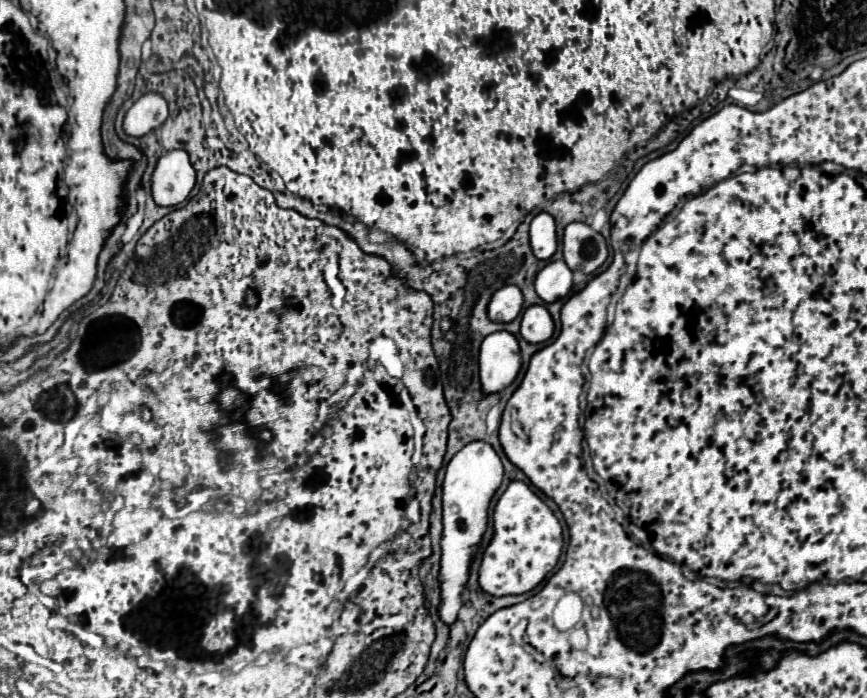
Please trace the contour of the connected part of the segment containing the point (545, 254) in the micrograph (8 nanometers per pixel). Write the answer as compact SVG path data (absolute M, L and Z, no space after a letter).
M540 212L538 216L534 216L530 224L530 246L534 250L534 256L540 260L548 260L556 252L556 226L550 214Z

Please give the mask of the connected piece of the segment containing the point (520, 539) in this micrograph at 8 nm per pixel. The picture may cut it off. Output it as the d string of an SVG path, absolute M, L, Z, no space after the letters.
M510 482L494 508L494 536L488 542L478 582L492 596L518 596L534 590L558 564L562 552L562 526L552 510L524 484Z

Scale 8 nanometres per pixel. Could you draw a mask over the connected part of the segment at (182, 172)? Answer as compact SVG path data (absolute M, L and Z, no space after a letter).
M186 150L166 152L152 174L152 198L158 206L182 204L196 184L196 170Z

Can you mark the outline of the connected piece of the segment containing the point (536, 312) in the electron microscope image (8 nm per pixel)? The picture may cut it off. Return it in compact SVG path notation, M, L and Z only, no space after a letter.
M540 304L530 306L524 314L522 314L522 326L520 326L520 336L526 342L532 344L540 344L550 340L550 336L554 334L554 322L548 314L548 310Z

